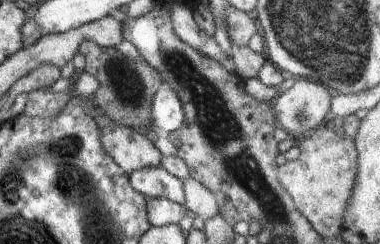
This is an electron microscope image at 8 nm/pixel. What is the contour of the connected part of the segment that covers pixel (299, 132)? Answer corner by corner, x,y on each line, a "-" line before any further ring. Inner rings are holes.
299,79
273,103
276,121
295,140
325,123
332,92
315,80

